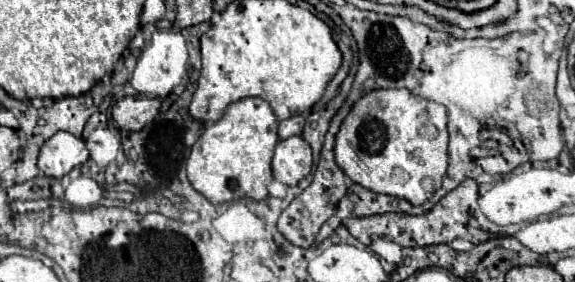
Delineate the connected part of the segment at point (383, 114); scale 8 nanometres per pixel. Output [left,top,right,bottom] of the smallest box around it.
[334,90,448,204]

